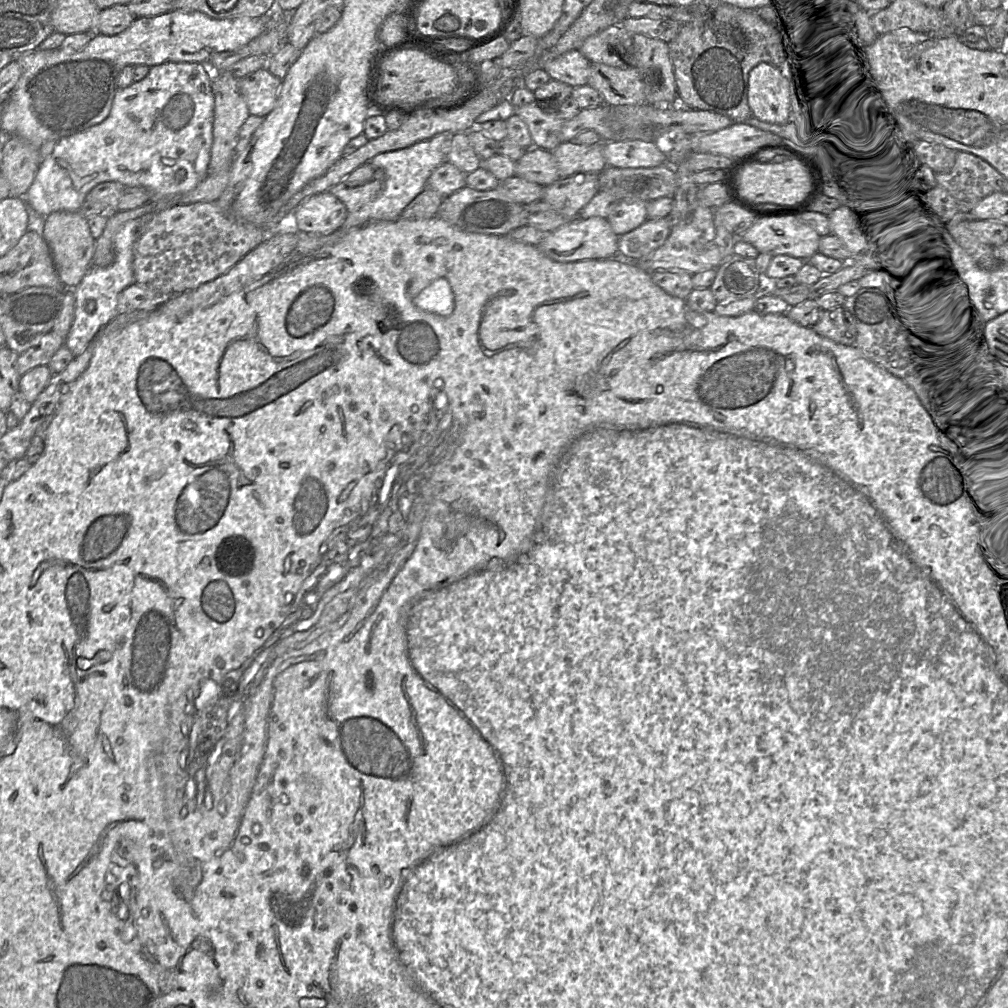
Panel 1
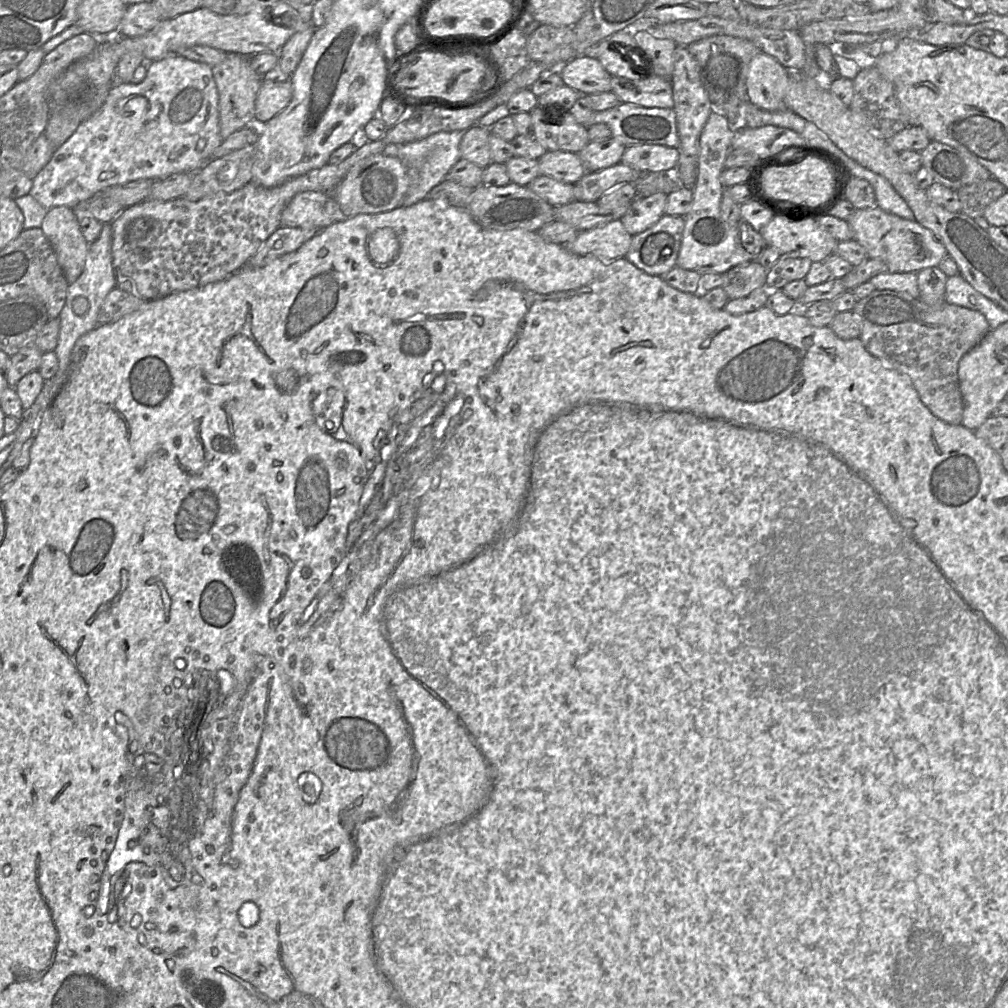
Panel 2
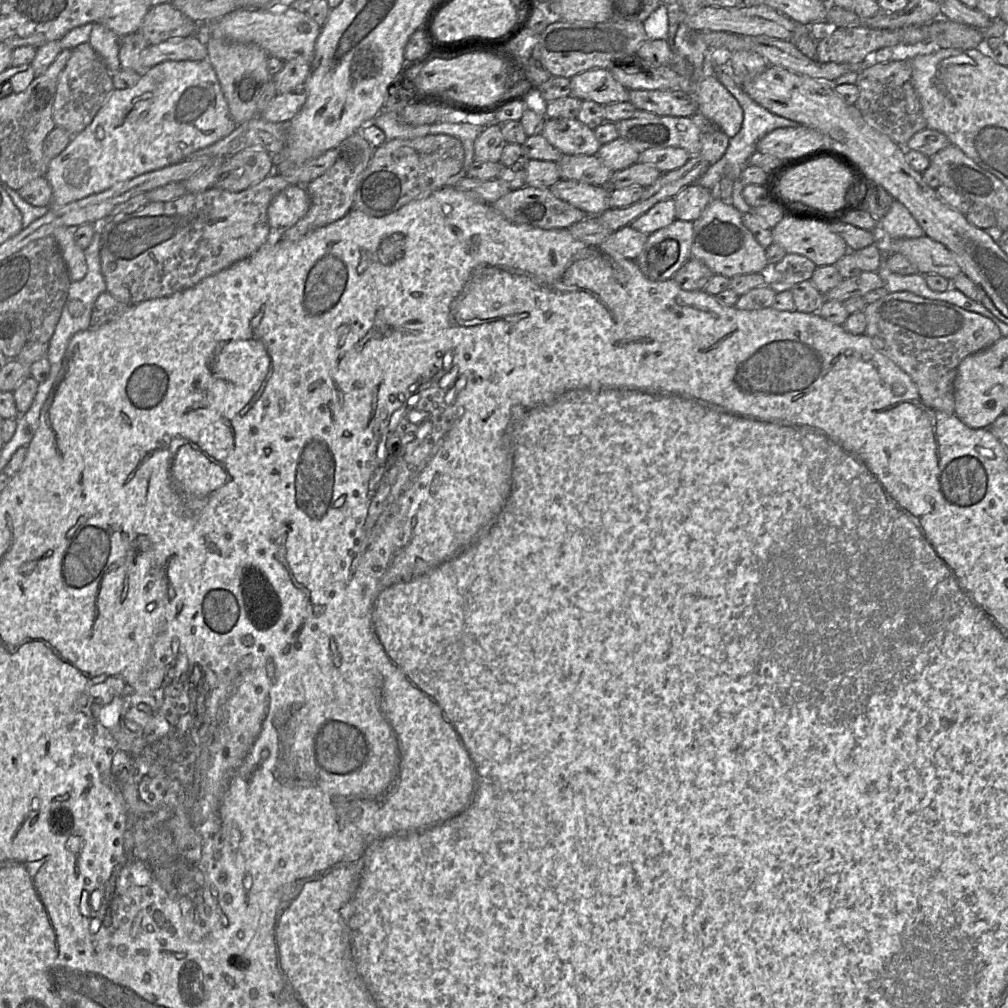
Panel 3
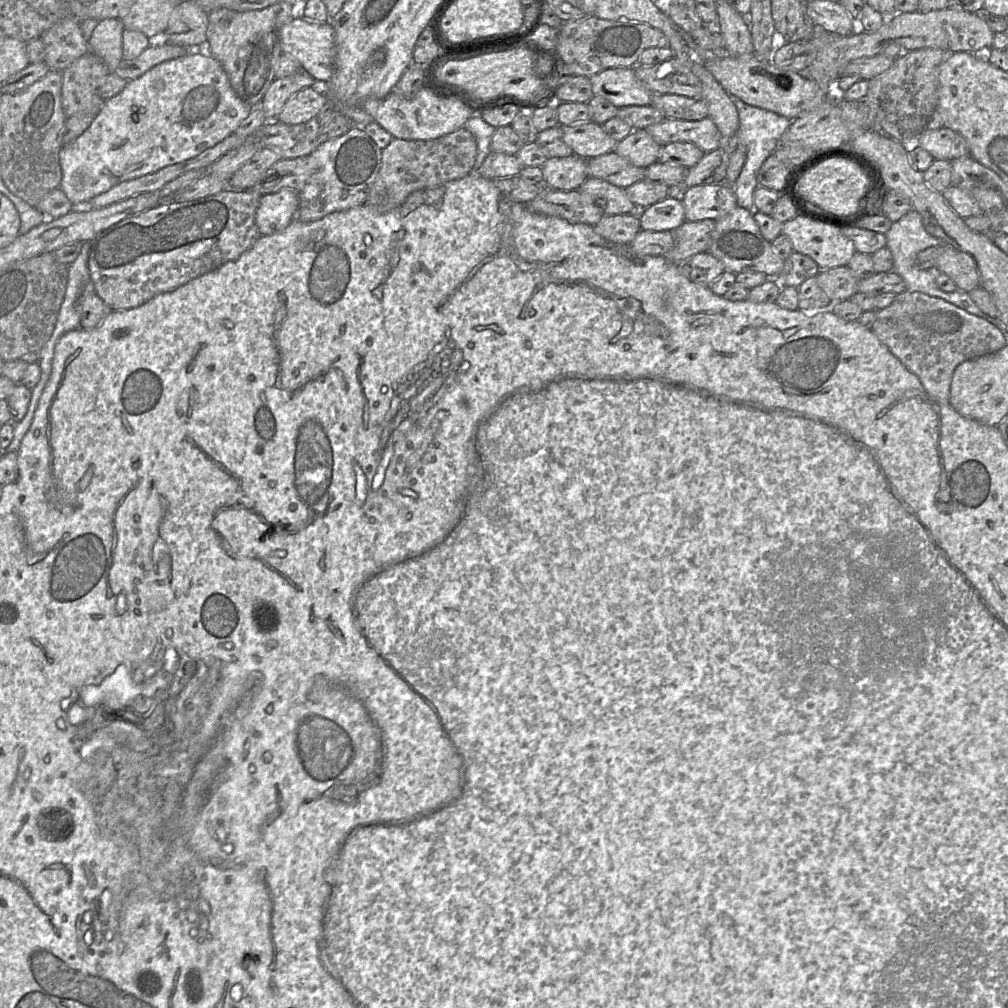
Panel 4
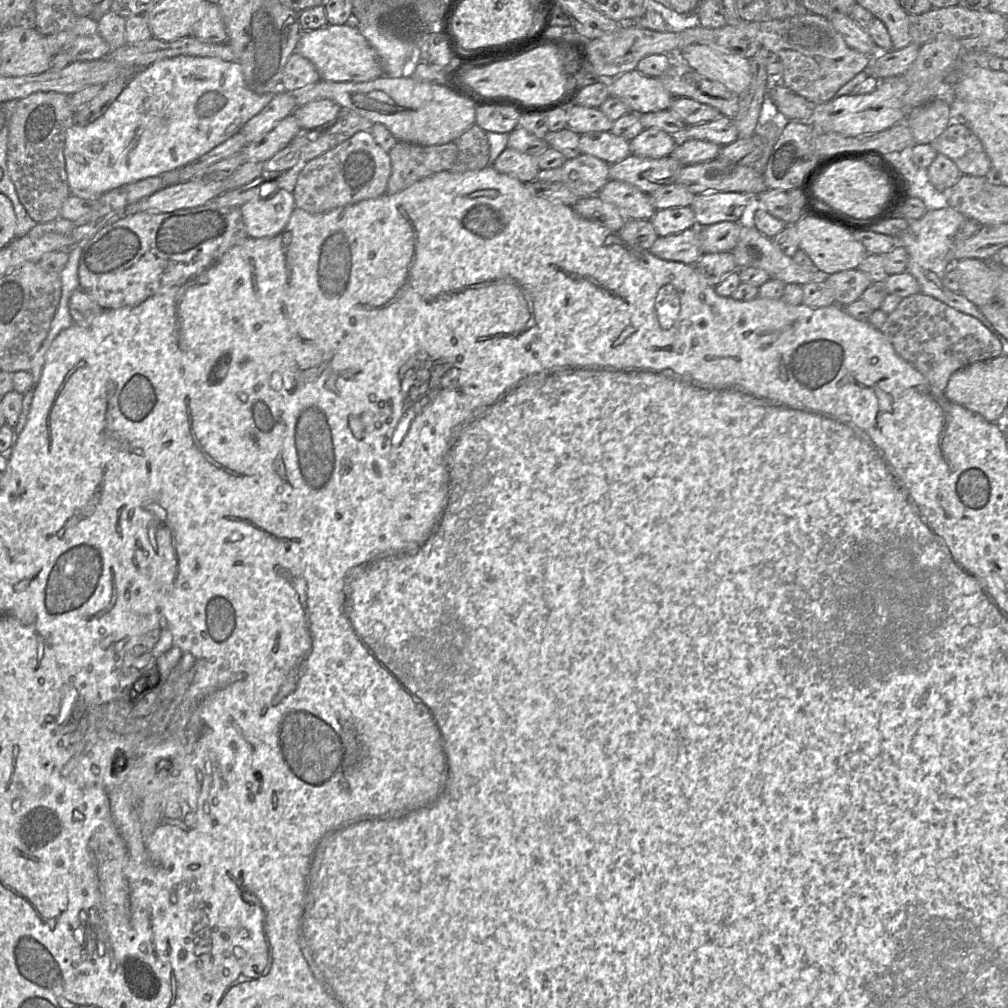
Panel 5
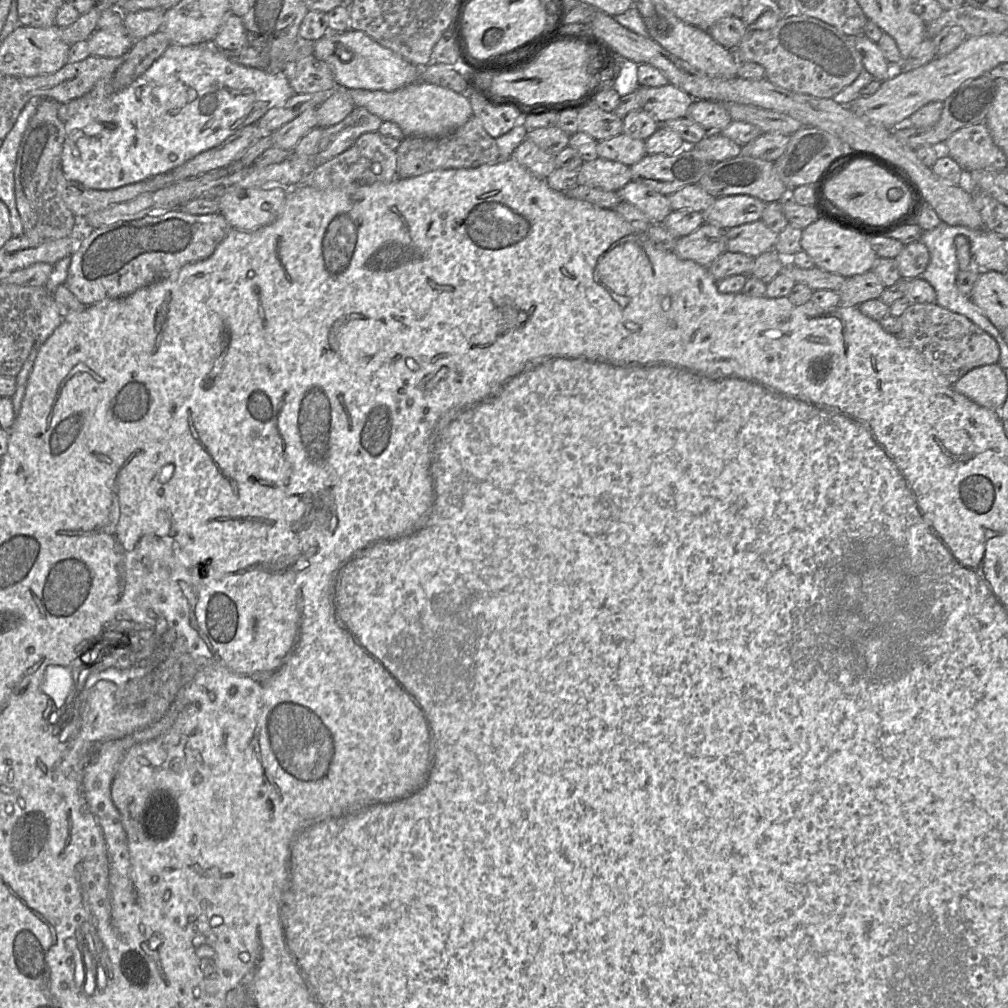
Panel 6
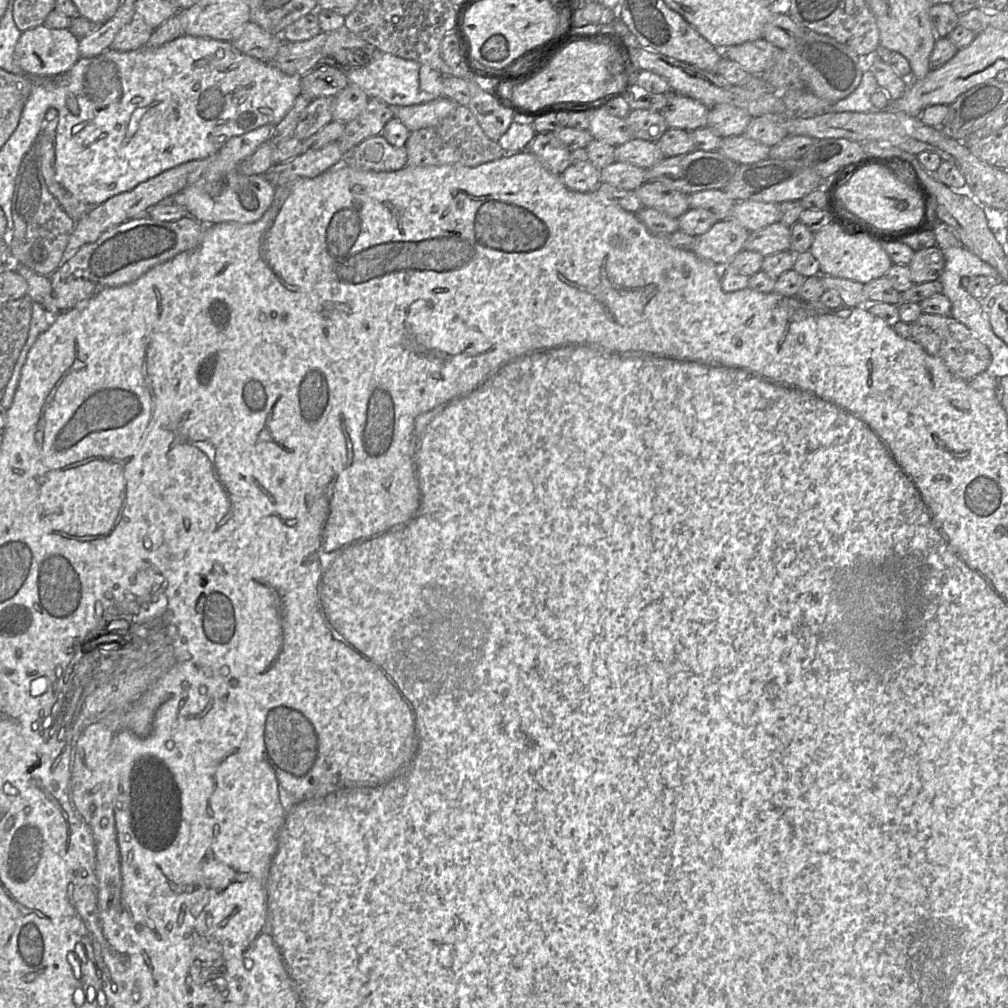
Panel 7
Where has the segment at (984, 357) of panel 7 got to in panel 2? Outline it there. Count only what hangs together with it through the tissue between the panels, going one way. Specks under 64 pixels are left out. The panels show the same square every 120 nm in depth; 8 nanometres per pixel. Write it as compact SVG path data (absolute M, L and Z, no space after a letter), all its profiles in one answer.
M879 289L858 300L851 312L860 320L859 339L865 349L872 356L909 377L920 400L935 417L950 425L961 424L963 399L958 383L958 364L991 330L985 316L979 311L953 304L943 303L940 307L931 307L906 293Z

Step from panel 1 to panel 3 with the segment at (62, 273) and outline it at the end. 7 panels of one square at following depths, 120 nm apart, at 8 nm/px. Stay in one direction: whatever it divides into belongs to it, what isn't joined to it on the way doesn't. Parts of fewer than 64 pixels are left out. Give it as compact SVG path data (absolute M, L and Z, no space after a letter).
M58 227L51 235L61 251L70 280L74 282L82 280L87 273L84 250L74 239L76 229L77 227Z

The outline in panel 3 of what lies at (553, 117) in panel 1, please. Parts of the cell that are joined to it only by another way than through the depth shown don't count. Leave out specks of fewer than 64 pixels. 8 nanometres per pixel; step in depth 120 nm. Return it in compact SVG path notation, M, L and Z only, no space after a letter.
M547 118L541 135L567 155L595 155L601 147L594 130L574 119Z

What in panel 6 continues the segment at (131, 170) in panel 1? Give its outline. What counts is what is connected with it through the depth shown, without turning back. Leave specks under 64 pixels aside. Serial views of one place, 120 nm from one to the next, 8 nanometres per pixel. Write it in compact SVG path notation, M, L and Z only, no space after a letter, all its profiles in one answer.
M170 44L148 70L128 87L116 91L113 87L112 77L105 77L99 80L91 91L79 98L77 113L64 122L66 136L61 155L61 168L68 181L93 190L111 190L137 183L171 171L196 155L220 145L239 129L256 123L268 110L283 105L294 94L295 91L283 72L271 73L263 69L247 67L231 62L210 44L196 44L190 46Z

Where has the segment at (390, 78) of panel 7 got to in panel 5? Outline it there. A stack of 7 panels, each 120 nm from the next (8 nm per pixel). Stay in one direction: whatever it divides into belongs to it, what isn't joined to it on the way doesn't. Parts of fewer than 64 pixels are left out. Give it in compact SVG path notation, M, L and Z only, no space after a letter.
M354 23L327 24L316 30L303 31L297 52L310 60L320 79L334 82L368 82L384 75L381 61Z

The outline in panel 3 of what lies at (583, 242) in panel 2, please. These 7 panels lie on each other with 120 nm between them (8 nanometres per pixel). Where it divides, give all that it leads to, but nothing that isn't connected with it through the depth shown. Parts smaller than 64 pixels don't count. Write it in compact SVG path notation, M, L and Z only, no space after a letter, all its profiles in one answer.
M627 225L614 231L598 248L609 255L635 260L643 250L647 238L648 235Z

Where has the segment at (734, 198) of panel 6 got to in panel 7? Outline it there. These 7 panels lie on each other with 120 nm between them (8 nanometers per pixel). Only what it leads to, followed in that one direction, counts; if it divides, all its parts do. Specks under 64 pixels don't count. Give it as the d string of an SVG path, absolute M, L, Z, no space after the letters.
M752 200L736 201L730 218L749 232L757 231L778 222L779 204Z

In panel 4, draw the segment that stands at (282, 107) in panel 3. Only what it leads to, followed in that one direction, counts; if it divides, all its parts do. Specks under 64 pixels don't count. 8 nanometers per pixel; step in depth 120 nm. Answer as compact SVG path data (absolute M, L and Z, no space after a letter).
M306 87L288 99L276 120L291 125L305 123L328 106L329 99L322 87Z

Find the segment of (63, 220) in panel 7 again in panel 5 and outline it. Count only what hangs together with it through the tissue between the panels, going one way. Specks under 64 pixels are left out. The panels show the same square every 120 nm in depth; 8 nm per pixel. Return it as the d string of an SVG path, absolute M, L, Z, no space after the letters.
M36 92L17 100L8 121L7 167L17 195L29 216L37 223L44 224L60 218L64 201L70 196L65 167L64 147L67 131L72 127L75 113L69 105L69 96L57 92Z

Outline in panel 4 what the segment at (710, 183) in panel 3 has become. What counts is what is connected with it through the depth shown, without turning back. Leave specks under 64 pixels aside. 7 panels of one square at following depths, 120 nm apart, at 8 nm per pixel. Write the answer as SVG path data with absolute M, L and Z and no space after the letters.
M729 94L731 101L735 104L739 113L739 127L735 134L742 140L747 148L747 157L741 172L734 183L734 193L737 204L748 211L754 211L754 191L759 186L757 175L764 161L782 143L783 136L791 124L791 120L759 107L751 106L743 102L737 96Z

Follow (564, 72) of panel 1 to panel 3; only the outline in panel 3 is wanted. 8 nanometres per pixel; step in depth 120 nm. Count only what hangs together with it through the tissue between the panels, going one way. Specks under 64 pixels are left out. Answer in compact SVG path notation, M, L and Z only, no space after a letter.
M595 68L584 71L580 74L574 75L570 78L571 96L579 98L582 101L592 100L603 106L629 101L629 91L620 82L618 82L612 75L609 69Z

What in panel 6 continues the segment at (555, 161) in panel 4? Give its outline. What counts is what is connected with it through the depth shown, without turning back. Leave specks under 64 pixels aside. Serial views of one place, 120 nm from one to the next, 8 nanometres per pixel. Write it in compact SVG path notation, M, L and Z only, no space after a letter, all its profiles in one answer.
M598 157L585 161L577 170L578 185L586 185L604 191L618 191L631 181L630 167Z

